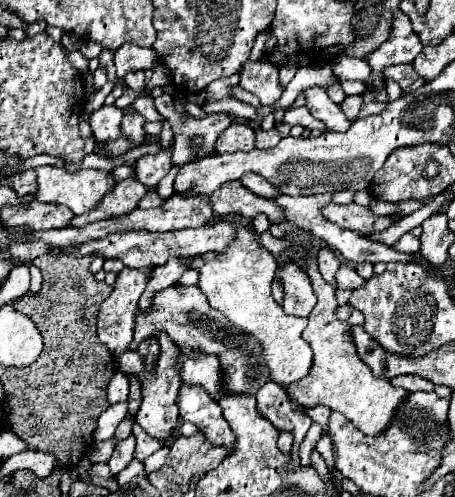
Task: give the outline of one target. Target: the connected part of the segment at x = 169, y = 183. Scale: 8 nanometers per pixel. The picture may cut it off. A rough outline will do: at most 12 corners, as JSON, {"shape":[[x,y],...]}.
{"shape":[[173,165],[158,183],[157,194],[168,199],[174,194],[173,183],[180,166]]}

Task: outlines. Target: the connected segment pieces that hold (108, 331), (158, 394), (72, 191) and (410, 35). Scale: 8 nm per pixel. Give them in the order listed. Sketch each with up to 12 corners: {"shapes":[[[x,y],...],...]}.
{"shapes":[[[152,268],[116,276],[98,314],[98,338],[114,356],[132,344],[134,312]],[[164,334],[136,422],[168,440],[178,422],[176,344]],[[38,166],[36,200],[92,210],[110,172]],[[396,12],[390,38],[368,56],[380,88],[382,68],[412,62],[422,44],[408,16]]]}

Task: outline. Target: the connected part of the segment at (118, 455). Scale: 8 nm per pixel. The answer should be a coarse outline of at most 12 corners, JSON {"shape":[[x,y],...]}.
{"shape":[[128,436],[116,444],[108,462],[112,474],[132,462],[136,438]]}

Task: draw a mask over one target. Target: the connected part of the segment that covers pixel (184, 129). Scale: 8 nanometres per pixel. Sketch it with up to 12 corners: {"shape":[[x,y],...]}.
{"shape":[[170,94],[154,106],[174,130],[172,162],[180,166],[214,154],[232,124],[224,112],[202,120],[174,110]]}

